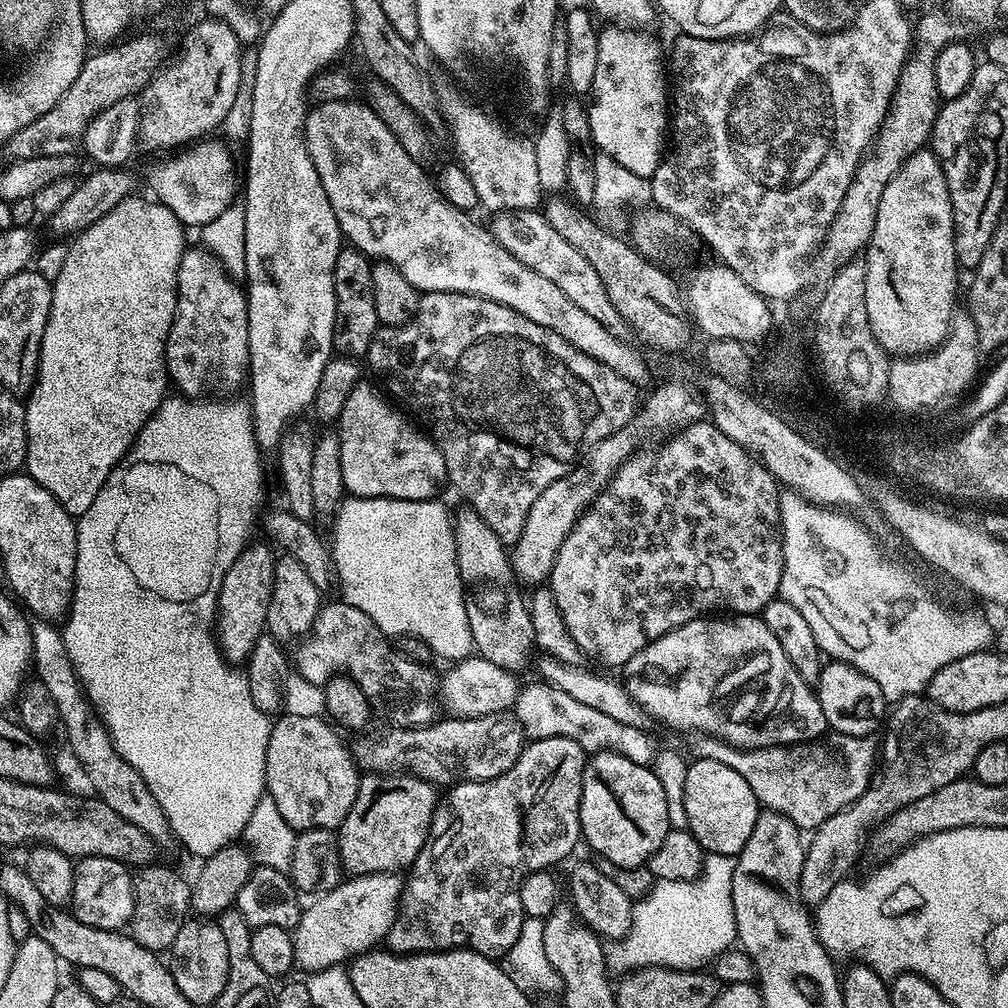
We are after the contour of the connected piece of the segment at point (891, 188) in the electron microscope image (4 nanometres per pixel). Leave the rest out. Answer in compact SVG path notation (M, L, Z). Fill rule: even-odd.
M921 150L904 159L904 165L886 182L886 190L882 190L882 199L878 202L878 214L874 218L872 237L868 239L868 247L862 256L866 266L866 314L870 322L870 330L880 347L892 358L911 358L923 356L934 351L948 336L948 329L956 308L956 272L958 265L954 254L954 218L950 206L950 190L946 190L946 178L942 174L942 166L931 150Z

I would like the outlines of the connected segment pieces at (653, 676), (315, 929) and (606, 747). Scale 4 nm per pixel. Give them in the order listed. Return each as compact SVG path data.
M724 614L720 616L713 615L711 618L701 618L699 620L688 620L682 626L662 634L657 640L650 641L645 648L638 650L634 658L630 658L622 666L622 683L625 691L630 698L643 710L645 717L657 720L660 724L665 724L668 728L673 728L676 732L700 732L705 737L713 740L723 740L734 748L747 750L749 748L773 748L779 744L802 744L806 740L819 740L821 736L829 731L826 722L826 714L822 714L820 699L815 694L813 685L802 682L798 670L790 666L790 658L778 646L778 638L770 634L770 630L764 625L763 619L756 614Z
M379 872L348 878L345 884L330 889L325 896L317 895L317 900L301 911L300 921L292 932L295 967L305 968L305 973L311 974L323 968L335 968L373 951L379 945L376 943L379 940L381 943L388 935L401 891L402 880L397 873Z
M543 682L528 684L519 689L514 703L514 715L520 729L529 741L541 740L542 738L570 738L582 746L585 753L595 754L597 752L617 752L630 762L639 764L651 763L654 755L654 747L648 741L647 731L644 728L626 726L622 722L617 722L615 718L609 718L607 714L602 714L602 710L594 710L591 706L584 705L570 698L562 690Z

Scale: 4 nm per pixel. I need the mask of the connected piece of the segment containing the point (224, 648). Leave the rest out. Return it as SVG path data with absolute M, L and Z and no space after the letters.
M252 542L242 549L234 566L226 570L220 590L216 593L215 642L221 656L232 666L243 665L254 650L254 642L258 642L258 638L266 632L276 560L272 556L273 549L267 543L264 544Z

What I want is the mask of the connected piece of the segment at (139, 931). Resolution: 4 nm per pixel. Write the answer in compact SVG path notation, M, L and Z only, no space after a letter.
M161 862L143 865L132 877L134 890L134 910L130 921L130 935L146 950L157 954L171 949L178 930L182 930L184 921L189 919L192 906L192 890L189 881L183 880L172 868Z

